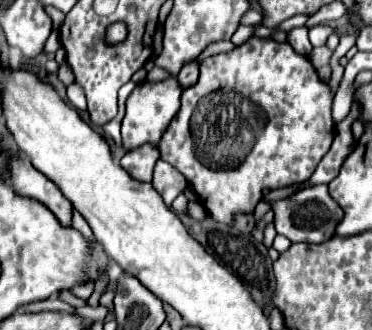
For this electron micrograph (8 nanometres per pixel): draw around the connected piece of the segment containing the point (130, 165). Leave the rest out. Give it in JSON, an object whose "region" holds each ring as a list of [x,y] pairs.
{"region":[[[143,144],[121,158],[121,166],[141,182],[151,182],[153,166],[159,160],[159,150],[153,144]]]}

